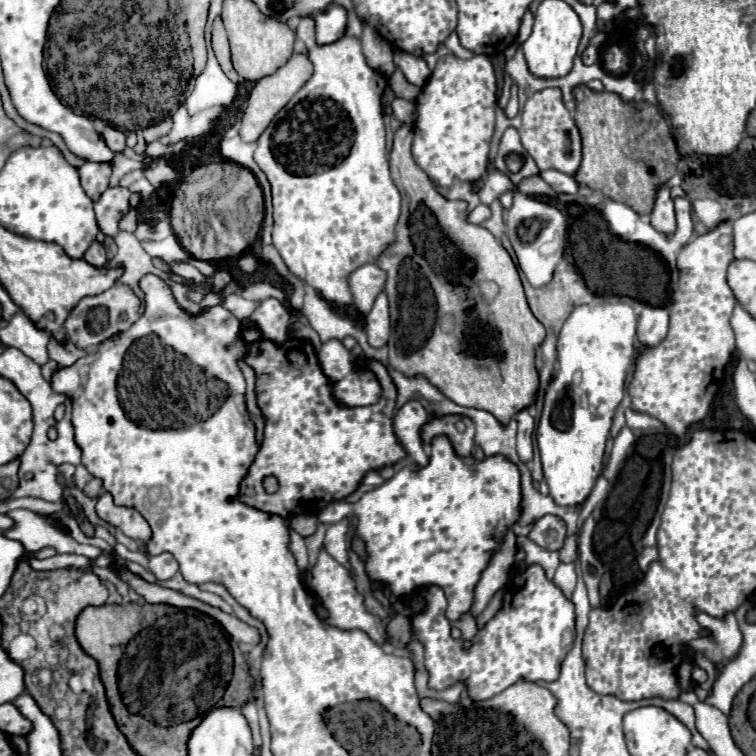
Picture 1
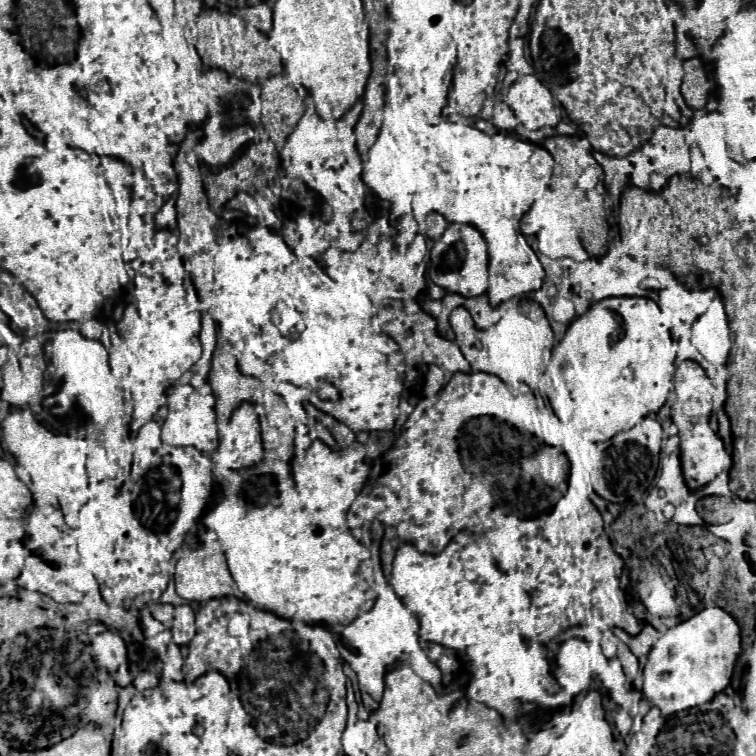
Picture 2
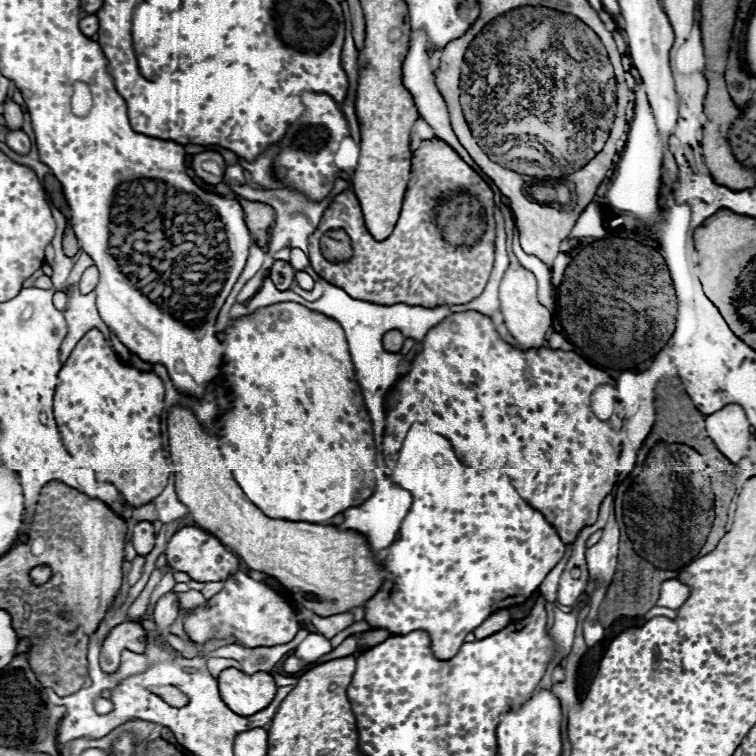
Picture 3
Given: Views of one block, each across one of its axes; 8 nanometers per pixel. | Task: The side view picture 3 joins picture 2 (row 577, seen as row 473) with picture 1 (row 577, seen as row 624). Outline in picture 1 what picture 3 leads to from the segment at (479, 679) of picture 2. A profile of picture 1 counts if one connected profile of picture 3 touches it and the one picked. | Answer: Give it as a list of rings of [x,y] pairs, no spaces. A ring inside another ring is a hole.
[[[436,436],[432,440],[428,466],[400,468],[390,480],[374,488],[372,492],[366,492],[356,504],[348,504],[344,500],[330,502],[326,508],[322,508],[318,520],[324,522],[324,518],[332,518],[334,512],[358,516],[356,532],[366,542],[366,572],[372,580],[388,584],[394,596],[406,596],[430,584],[440,586],[448,600],[446,616],[450,620],[458,620],[460,614],[470,610],[474,586],[482,570],[488,566],[492,550],[498,546],[500,536],[520,516],[520,474],[518,468],[502,456],[492,456],[480,464],[468,466],[460,456],[456,456],[446,436]]]

